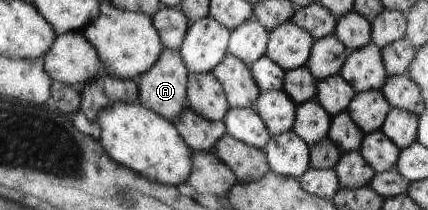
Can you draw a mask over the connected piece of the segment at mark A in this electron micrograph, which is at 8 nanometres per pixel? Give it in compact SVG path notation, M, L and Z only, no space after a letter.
M162 49L153 67L137 79L138 102L173 122L188 108L188 75L179 50Z

